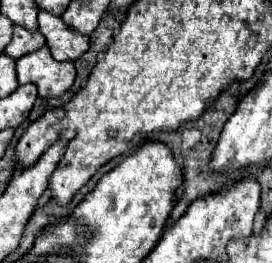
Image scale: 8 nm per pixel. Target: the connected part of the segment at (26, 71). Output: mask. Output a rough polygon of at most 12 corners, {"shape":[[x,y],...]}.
{"shape":[[46,46],[18,58],[18,82],[42,98],[62,96],[74,64],[54,60]]}

